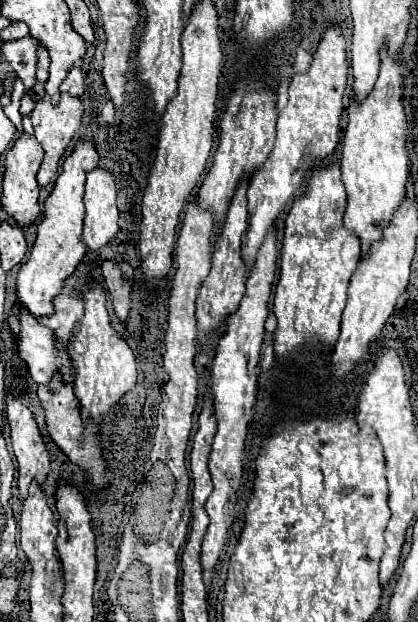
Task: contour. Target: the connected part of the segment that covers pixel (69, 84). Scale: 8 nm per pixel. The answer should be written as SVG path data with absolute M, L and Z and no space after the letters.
M73 67L73 69L69 71L69 77L63 81L61 91L67 91L67 93L79 97L79 99L83 97L85 85L83 85L83 75L81 75L81 69L79 69L79 67Z

